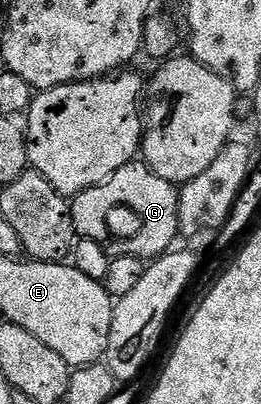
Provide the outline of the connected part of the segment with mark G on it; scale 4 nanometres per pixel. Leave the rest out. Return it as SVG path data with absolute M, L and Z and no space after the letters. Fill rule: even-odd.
M142 160L121 167L104 185L89 187L71 201L76 234L101 243L112 257L133 255L144 259L163 256L172 248L179 232L179 189L161 179Z

